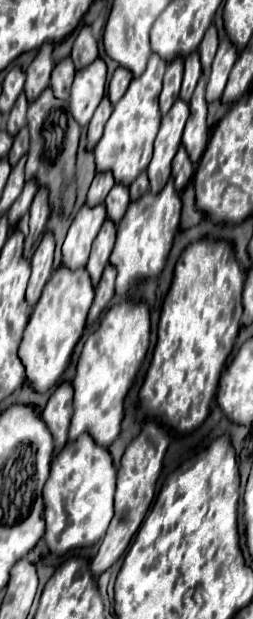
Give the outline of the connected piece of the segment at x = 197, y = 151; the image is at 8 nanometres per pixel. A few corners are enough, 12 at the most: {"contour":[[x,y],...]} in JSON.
{"contour":[[206,76],[190,100],[182,144],[194,164],[208,144]]}

